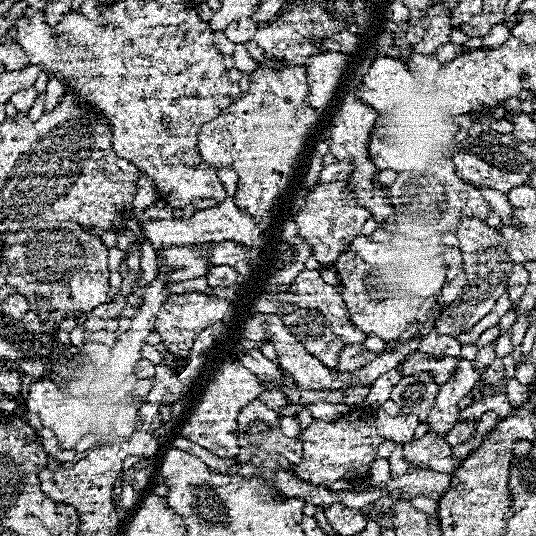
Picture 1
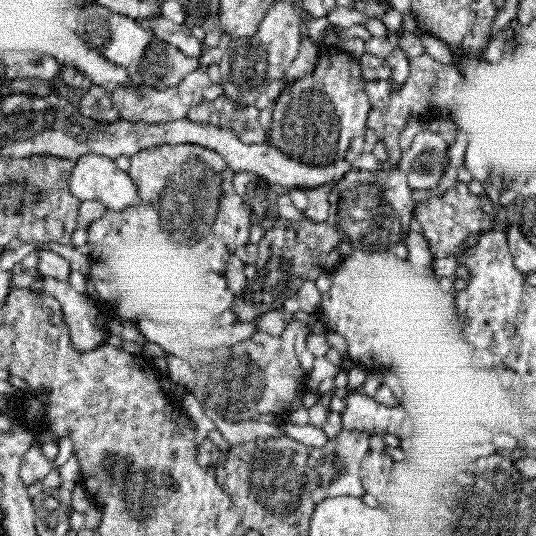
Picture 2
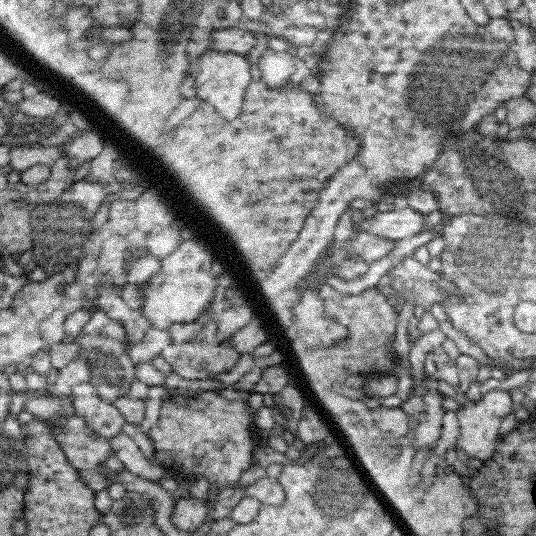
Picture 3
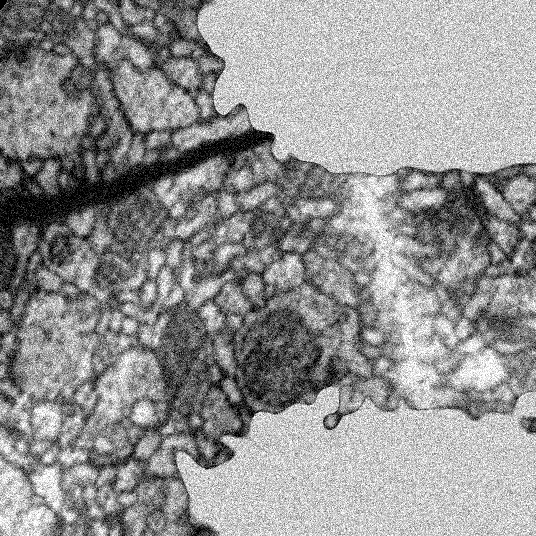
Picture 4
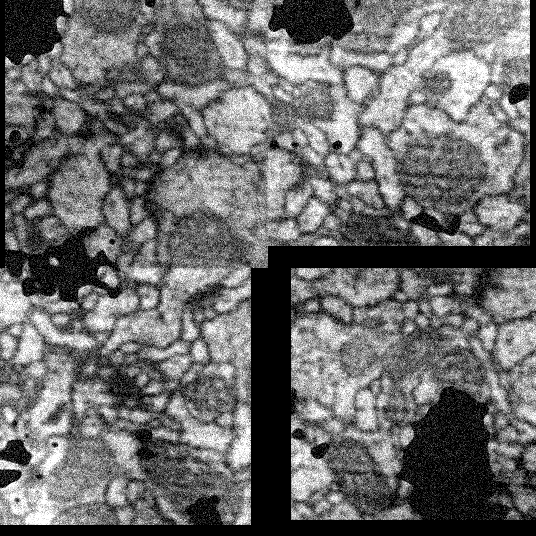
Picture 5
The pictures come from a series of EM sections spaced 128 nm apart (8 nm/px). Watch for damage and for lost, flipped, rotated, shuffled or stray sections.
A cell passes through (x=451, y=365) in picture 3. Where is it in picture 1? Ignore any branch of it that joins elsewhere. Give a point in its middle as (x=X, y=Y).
(x=99, y=354)

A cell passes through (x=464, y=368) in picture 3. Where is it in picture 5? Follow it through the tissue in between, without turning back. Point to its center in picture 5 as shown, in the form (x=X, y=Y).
(x=229, y=234)

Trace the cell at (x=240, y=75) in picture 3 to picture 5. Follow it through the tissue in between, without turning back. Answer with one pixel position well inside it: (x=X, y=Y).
(x=458, y=81)

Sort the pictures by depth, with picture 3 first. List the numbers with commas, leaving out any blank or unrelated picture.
3, 1, 2, 4, 5

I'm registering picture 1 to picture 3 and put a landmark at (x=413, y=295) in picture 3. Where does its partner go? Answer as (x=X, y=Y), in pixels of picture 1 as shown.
(x=133, y=292)

